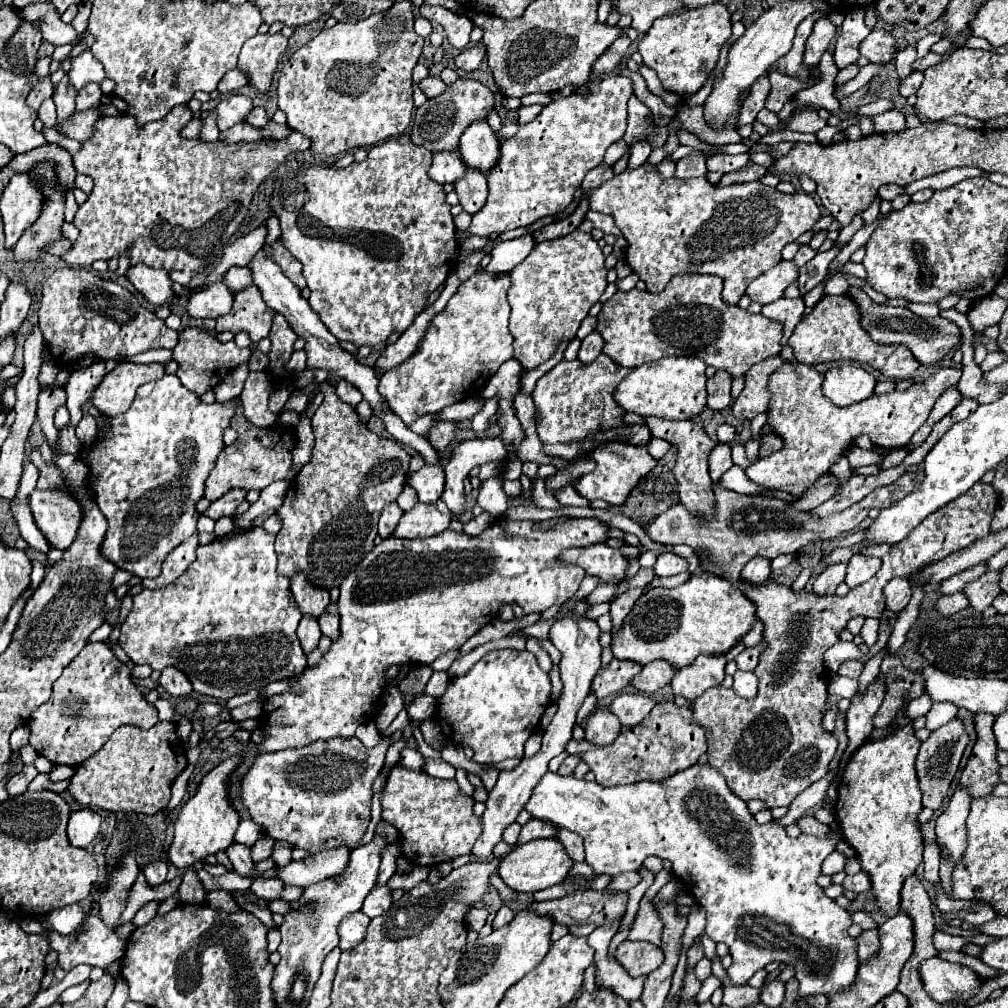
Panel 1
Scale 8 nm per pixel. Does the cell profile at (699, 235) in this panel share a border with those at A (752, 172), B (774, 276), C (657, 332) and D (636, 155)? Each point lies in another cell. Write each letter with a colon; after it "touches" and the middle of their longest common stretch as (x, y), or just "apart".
A: touches (738, 183)
B: touches (761, 273)
C: touches (675, 275)
D: touches (637, 167)

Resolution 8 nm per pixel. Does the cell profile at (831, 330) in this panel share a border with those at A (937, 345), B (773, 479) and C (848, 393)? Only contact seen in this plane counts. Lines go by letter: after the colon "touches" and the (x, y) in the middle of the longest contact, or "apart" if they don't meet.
A: touches (877, 341)
B: touches (806, 364)
C: touches (853, 363)

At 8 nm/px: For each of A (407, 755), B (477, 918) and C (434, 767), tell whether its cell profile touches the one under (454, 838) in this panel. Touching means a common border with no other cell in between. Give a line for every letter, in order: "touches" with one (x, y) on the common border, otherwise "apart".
A: touches (410, 769)
B: apart
C: touches (437, 777)

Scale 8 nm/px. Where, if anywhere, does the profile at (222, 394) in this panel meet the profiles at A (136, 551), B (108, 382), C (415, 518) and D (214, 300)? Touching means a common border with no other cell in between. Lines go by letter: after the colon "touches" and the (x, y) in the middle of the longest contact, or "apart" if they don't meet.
A: touches (225, 401)
B: apart
C: apart
D: apart

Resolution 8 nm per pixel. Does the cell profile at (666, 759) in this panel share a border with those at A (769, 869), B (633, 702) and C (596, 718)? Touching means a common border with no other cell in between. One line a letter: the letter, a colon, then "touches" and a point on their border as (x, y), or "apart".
A: touches (644, 780)
B: touches (644, 718)
C: touches (601, 745)

